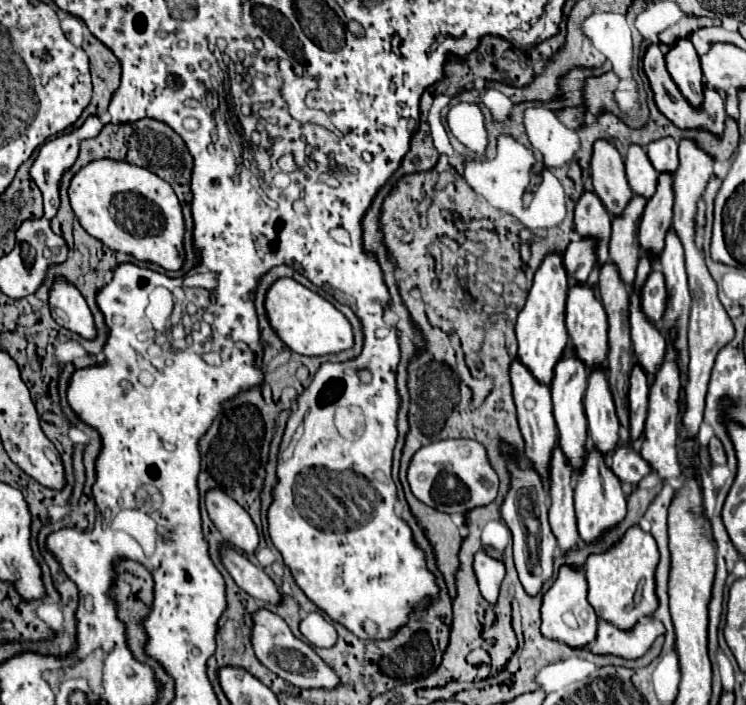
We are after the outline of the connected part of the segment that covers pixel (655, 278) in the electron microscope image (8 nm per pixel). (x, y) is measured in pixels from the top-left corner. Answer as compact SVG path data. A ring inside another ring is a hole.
M653 270L645 284L641 286L639 292L639 300L641 300L641 310L647 316L647 320L651 324L657 324L663 318L665 312L665 300L667 300L667 288L665 288L665 278L659 270Z

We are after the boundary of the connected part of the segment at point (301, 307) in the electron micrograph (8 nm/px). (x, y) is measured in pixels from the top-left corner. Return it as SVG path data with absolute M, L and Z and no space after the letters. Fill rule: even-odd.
M281 278L277 280L265 300L267 316L279 338L297 354L305 356L325 356L325 354L337 354L343 350L353 348L355 338L353 338L353 328L349 320L325 298L319 294L311 292L303 284L291 280L291 278Z

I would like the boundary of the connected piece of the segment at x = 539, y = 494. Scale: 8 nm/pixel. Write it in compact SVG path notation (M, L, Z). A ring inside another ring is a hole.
M513 458L509 462L511 470L511 488L503 500L501 516L507 528L513 534L513 558L519 580L529 596L537 596L543 584L553 576L553 558L555 558L555 536L547 522L547 490L543 480L533 468L521 468L521 460Z

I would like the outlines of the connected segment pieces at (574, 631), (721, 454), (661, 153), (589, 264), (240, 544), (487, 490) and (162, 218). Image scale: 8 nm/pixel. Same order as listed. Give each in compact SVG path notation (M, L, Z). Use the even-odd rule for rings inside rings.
M563 566L559 570L553 586L543 594L541 606L541 634L549 640L559 640L571 648L585 648L597 636L597 614L593 606L587 602L587 580L583 570L575 570L571 566Z
M717 436L711 438L709 442L709 454L713 458L713 464L725 464L727 462L727 456L725 456L725 450L723 450L723 444Z
M661 138L657 142L651 142L645 150L657 172L675 174L679 160L677 160L677 142L673 138Z
M581 238L571 242L563 256L563 264L571 284L585 284L595 268L595 240Z
M209 490L205 504L213 524L225 540L247 554L253 554L257 550L259 532L245 508L241 508L231 496L225 496L225 492L221 490Z
M441 440L421 448L409 464L407 480L421 502L445 514L487 506L497 498L499 490L499 476L487 458L485 446L477 440Z
M95 160L81 168L69 188L71 208L79 224L107 248L125 252L141 262L153 262L177 272L185 260L185 220L173 188L145 168L115 160Z

